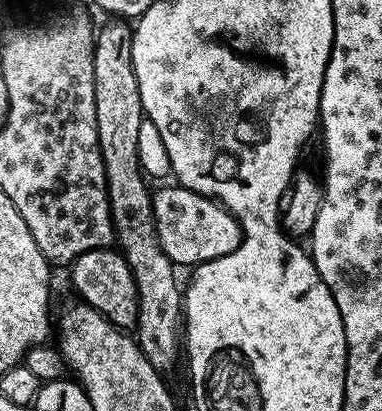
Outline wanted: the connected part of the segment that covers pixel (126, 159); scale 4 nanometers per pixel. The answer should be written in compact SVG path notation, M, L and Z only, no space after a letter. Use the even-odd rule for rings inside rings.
M110 19L110 24L100 25L93 45L93 85L95 86L95 122L99 130L99 150L105 167L105 181L109 191L109 209L113 219L113 235L116 247L124 256L131 274L135 278L135 290L139 298L139 314L135 339L141 353L155 366L155 370L168 374L177 364L179 356L179 331L183 326L183 288L177 285L178 269L169 261L159 246L157 227L153 221L153 198L148 188L147 177L139 162L139 126L146 123L143 102L139 94L139 82L135 78L133 65L133 28L124 19Z

